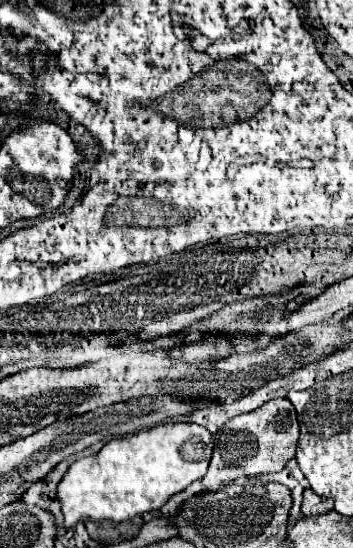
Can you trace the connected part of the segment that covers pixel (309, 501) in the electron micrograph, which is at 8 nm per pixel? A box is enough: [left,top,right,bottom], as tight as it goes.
[301,488,333,516]

